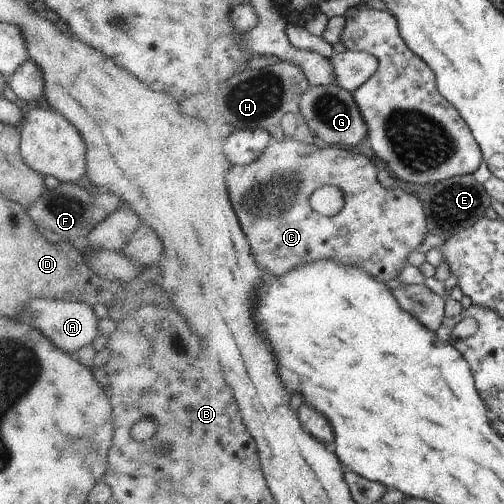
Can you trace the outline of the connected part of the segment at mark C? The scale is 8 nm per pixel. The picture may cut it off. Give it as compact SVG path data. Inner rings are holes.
M274 138L268 150L252 164L234 165L228 170L229 188L232 188L232 202L239 213L244 232L251 240L252 252L256 260L267 272L284 276L292 270L316 260L340 260L342 264L352 264L366 268L378 280L390 282L400 278L400 274L410 268L408 254L420 252L419 246L431 233L431 214L426 212L420 198L398 186L383 186L378 180L376 164L352 148L329 146L318 148L314 144L298 140ZM322 186L340 186L348 198L344 212L336 216L322 216L312 208L312 194Z

